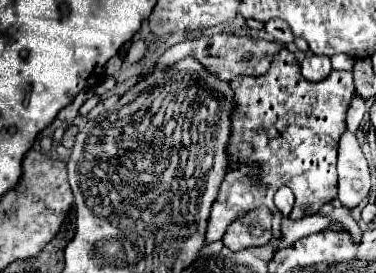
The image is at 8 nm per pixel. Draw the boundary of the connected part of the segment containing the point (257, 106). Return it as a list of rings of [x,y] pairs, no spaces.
[[[282,49],[262,77],[236,77],[230,83],[234,91],[234,109],[230,115],[230,141],[228,141],[228,157],[230,165],[226,169],[224,181],[220,185],[218,197],[212,203],[212,211],[208,217],[206,227],[206,241],[212,243],[222,237],[230,221],[234,217],[240,217],[248,213],[250,209],[256,209],[260,205],[266,205],[274,217],[280,217],[272,197],[282,185],[290,185],[296,203],[290,213],[292,219],[314,215],[324,203],[330,203],[336,197],[336,149],[338,149],[338,137],[346,131],[346,109],[354,95],[354,81],[350,71],[332,71],[324,81],[310,83],[300,75],[300,67],[294,59],[294,55],[288,49]]]

